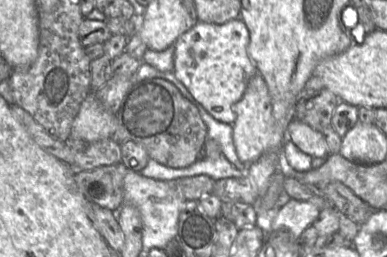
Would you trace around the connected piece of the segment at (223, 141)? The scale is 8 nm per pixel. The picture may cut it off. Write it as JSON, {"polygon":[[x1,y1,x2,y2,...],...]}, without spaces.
{"polygon":[[197,101,194,103,199,114,207,127,207,136,216,141,221,153,226,159,239,170,245,170,245,166,238,158,236,149,233,143,233,127,232,124,227,124,214,119,206,109]]}

